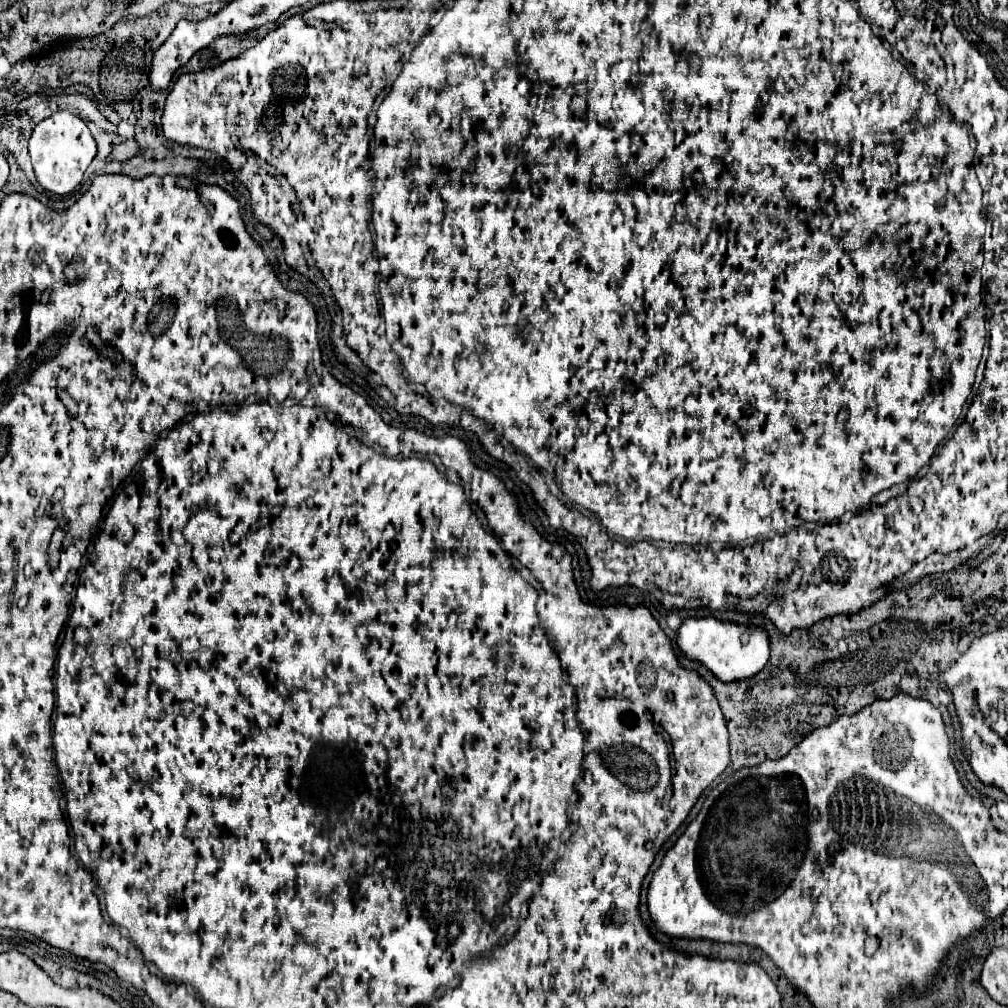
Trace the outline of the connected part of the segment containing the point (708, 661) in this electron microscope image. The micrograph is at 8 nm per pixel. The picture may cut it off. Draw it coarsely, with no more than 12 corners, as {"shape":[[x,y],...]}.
{"shape":[[685,618],[677,646],[721,682],[769,662],[763,630]]}

